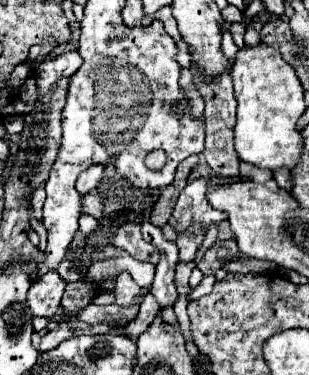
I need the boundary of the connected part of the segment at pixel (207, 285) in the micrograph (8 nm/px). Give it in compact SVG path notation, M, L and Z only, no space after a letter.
M209 275L204 276L200 284L194 289L194 291L190 294L189 301L199 299L209 293L212 292L213 286L215 284L215 276Z

